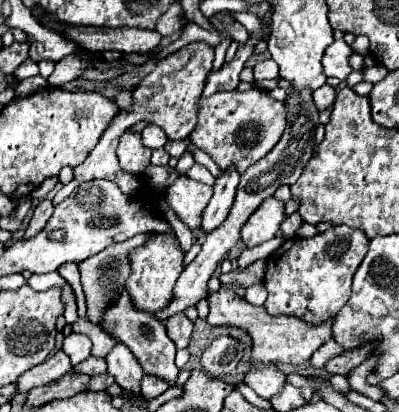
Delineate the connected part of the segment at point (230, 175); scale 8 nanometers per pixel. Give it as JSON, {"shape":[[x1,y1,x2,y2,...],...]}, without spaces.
{"shape":[[229,166,227,170,221,170,221,176,215,178,213,198,211,198,209,206,203,210,201,228,205,232,215,230,227,218,227,214,233,206,233,200,235,200,239,180,241,180,241,174,237,172,235,166]]}

